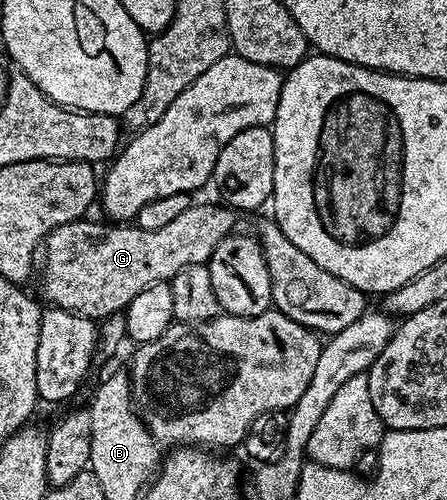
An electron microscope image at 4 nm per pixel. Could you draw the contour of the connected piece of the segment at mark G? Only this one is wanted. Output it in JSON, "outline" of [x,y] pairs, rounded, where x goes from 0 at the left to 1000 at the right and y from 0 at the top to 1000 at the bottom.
{"outline":[[[430,408],[414,416],[414,424],[405,424],[405,432],[396,432],[396,440],[369,448],[369,456],[351,456],[351,464],[315,460],[302,448],[242,448],[237,442],[230,446],[179,440],[136,448],[105,470],[92,500],[98,596],[94,602],[206,640],[228,640],[248,628],[282,622],[284,610],[293,606],[298,592],[306,592],[306,584],[324,584],[324,576],[333,576],[347,564],[380,564],[416,532],[470,526],[485,488],[494,488],[494,480],[503,480],[510,468],[528,458],[528,422],[506,410],[488,410]]]}

